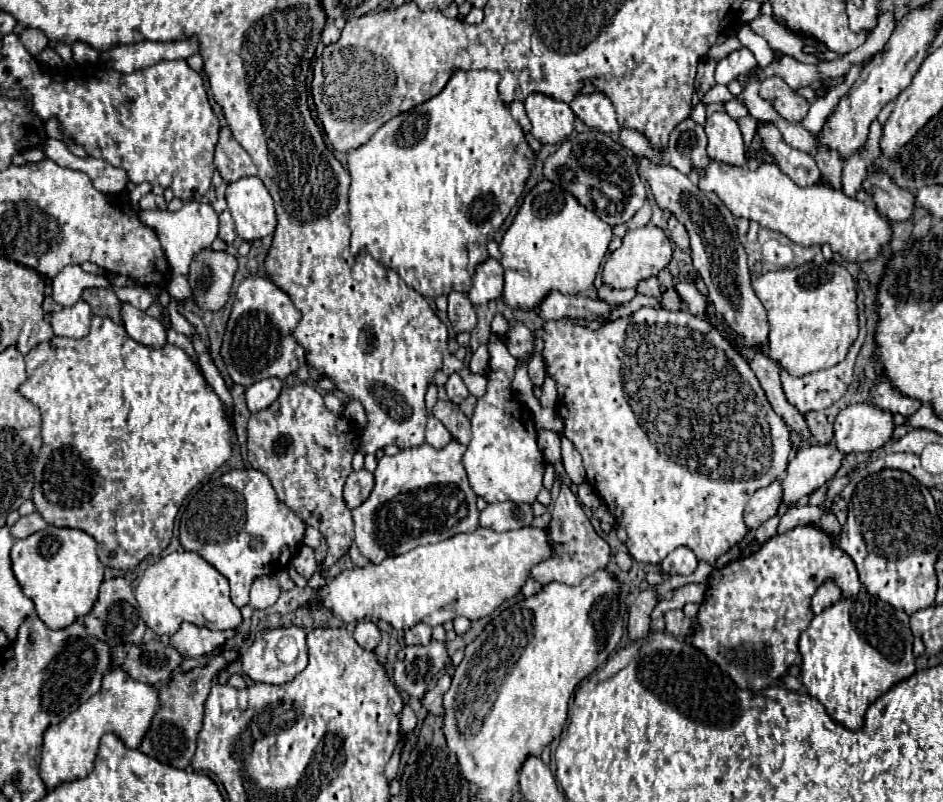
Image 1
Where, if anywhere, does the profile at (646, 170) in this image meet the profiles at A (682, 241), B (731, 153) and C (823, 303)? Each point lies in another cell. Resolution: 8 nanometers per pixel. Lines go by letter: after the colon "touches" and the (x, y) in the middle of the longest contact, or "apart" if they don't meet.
A: touches (684, 227)
B: apart
C: touches (764, 309)

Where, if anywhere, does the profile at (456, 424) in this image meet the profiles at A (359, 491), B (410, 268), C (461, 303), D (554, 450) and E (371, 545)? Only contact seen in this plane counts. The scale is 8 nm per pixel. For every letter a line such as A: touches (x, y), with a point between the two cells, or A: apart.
A: apart
B: apart
C: apart
D: apart
E: touches (460, 441)

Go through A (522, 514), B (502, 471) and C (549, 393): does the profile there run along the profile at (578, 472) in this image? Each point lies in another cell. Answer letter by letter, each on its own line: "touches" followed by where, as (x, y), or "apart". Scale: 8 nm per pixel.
A: apart
B: apart
C: apart

